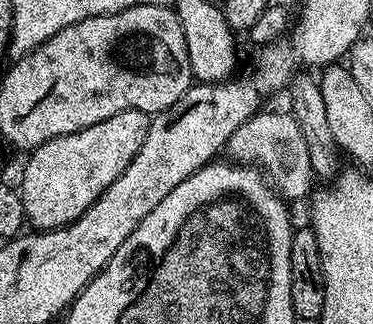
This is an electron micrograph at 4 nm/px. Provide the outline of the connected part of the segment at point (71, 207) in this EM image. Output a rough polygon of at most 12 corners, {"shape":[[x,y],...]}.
{"shape":[[129,109],[48,139],[20,184],[35,230],[116,183],[151,118]]}

